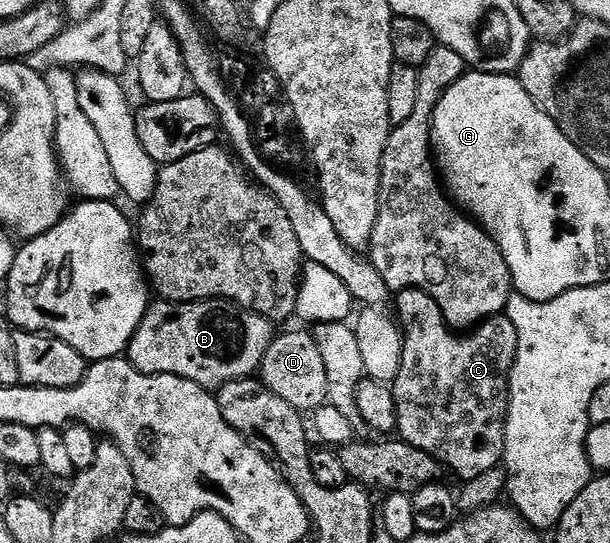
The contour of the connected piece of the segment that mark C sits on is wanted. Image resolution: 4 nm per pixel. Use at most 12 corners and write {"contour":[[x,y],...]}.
{"contour":[[399,289],[397,433],[471,481],[502,462],[517,327]]}

